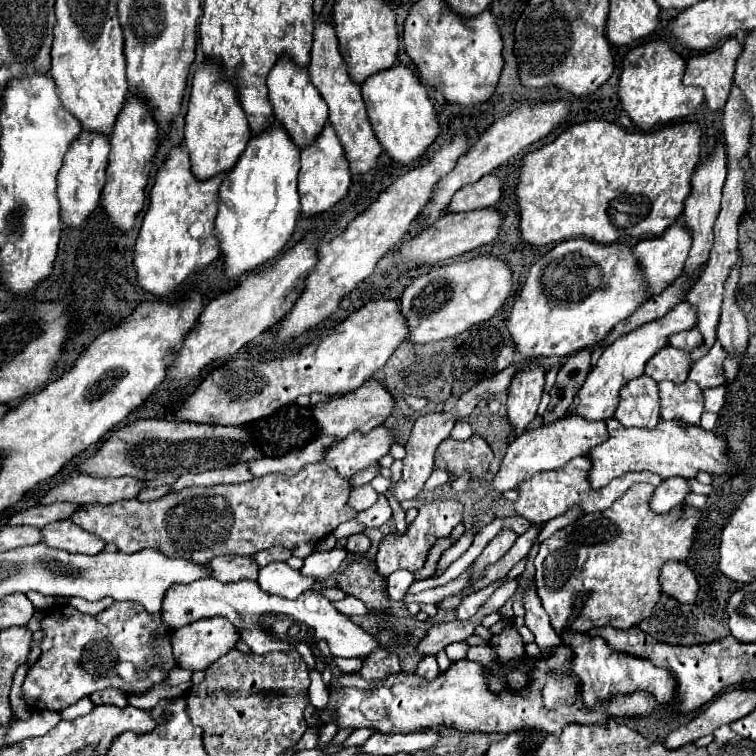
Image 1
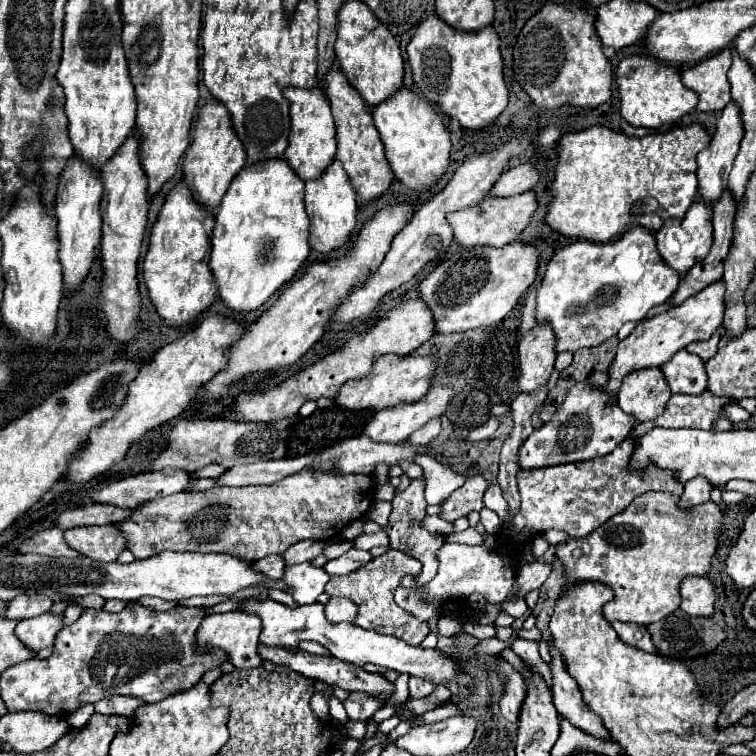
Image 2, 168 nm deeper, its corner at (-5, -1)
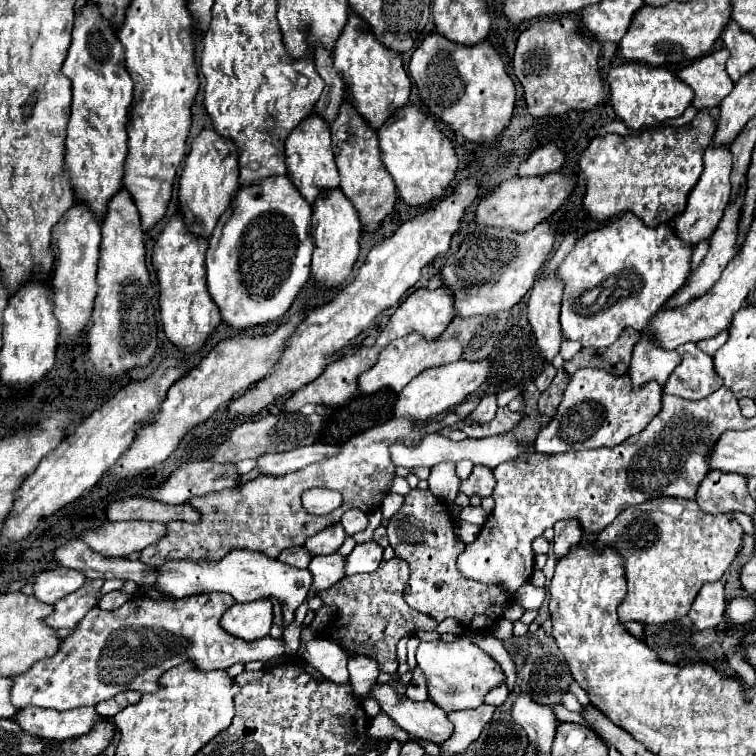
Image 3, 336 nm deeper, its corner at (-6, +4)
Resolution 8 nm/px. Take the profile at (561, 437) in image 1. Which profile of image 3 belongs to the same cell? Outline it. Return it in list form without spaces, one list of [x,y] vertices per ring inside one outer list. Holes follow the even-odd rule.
[[[581,368],[573,374],[555,418],[549,422],[549,426],[545,426],[539,432],[539,436],[535,440],[535,450],[541,454],[563,454],[563,452],[575,452],[575,450],[601,448],[601,446],[613,448],[613,446],[621,444],[623,440],[627,440],[629,436],[639,434],[651,422],[651,418],[655,418],[659,414],[661,396],[663,396],[663,388],[657,382],[647,382],[645,386],[635,388],[631,384],[631,378],[627,378],[627,376],[613,376],[599,368]]]

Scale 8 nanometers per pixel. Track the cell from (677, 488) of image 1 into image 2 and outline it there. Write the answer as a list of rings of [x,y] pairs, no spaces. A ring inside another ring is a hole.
[[[690,479],[686,485],[684,485],[684,493],[680,495],[680,501],[678,501],[678,507],[686,509],[686,507],[694,507],[698,503],[706,503],[710,501],[710,489],[712,485],[706,483],[706,479]]]

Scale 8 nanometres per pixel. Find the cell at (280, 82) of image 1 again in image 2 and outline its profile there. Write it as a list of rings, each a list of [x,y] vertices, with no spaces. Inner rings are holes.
[[[286,87],[284,95],[290,103],[290,135],[288,135],[288,149],[284,151],[284,157],[302,181],[316,179],[334,161],[336,155],[334,119],[330,113],[328,99],[320,91],[320,87],[312,87],[312,89]]]

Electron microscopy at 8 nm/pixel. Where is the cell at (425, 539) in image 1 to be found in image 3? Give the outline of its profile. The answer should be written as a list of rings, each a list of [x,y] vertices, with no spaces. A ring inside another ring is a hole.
[[[475,466],[471,478],[463,480],[461,482],[461,492],[465,492],[467,496],[491,496],[493,490],[495,490],[495,476],[493,476],[493,470],[487,468],[487,466]]]

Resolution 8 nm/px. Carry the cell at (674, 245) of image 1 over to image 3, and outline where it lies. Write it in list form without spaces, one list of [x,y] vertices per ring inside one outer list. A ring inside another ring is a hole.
[[[709,146],[703,154],[705,158],[705,170],[699,178],[699,182],[695,184],[695,188],[691,190],[689,194],[689,200],[687,200],[687,208],[683,214],[675,216],[673,220],[673,226],[675,226],[675,232],[677,236],[683,240],[683,242],[689,242],[689,244],[699,244],[701,240],[707,240],[723,212],[725,212],[725,206],[729,202],[729,196],[731,196],[731,182],[729,182],[729,174],[731,174],[731,148],[729,146]]]

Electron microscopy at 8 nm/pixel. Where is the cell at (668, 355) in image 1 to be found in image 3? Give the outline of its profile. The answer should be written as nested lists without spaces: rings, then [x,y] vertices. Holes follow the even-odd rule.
[[[683,344],[677,352],[681,356],[681,364],[663,386],[665,394],[685,400],[701,400],[723,386],[723,380],[713,368],[713,358],[701,352],[695,344]]]

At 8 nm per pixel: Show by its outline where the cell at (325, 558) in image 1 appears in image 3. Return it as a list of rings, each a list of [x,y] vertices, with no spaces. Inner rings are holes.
[[[363,542],[357,544],[355,550],[345,558],[345,570],[349,574],[363,574],[363,572],[375,572],[379,568],[379,562],[383,560],[383,548],[377,542]]]

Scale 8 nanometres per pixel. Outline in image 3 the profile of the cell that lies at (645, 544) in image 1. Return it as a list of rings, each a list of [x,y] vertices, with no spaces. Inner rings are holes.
[[[653,498],[623,510],[601,530],[597,546],[619,548],[625,558],[627,598],[617,610],[619,620],[663,624],[687,616],[701,586],[721,580],[743,548],[743,528],[733,514],[707,514],[695,500]]]

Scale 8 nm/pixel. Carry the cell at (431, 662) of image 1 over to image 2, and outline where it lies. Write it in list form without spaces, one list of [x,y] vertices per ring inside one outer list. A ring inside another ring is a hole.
[[[410,677],[410,697],[418,699],[418,697],[428,697],[434,691],[434,683],[422,679],[422,677]]]

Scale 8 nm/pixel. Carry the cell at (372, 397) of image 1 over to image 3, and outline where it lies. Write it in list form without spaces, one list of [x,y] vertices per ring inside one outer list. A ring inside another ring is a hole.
[[[407,334],[407,336],[391,342],[379,354],[377,364],[359,378],[359,388],[363,394],[373,394],[373,392],[379,392],[381,388],[391,388],[395,392],[401,392],[423,370],[455,362],[461,358],[461,354],[463,354],[463,346],[455,338],[451,338],[451,340],[425,340],[421,334]]]

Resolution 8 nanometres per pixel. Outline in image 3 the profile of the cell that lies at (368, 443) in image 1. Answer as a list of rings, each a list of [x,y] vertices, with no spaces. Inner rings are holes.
[[[487,358],[477,360],[477,362],[457,360],[451,364],[439,366],[439,368],[425,370],[417,378],[413,378],[413,382],[409,386],[405,386],[403,392],[399,394],[397,404],[395,404],[395,416],[409,416],[409,418],[415,418],[417,422],[439,416],[439,414],[447,412],[449,408],[459,406],[469,394],[473,394],[487,380],[489,372],[491,372],[491,360],[487,360]]]

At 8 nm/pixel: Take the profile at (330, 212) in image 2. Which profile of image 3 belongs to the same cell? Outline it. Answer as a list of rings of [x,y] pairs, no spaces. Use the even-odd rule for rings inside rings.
[[[339,188],[329,192],[325,198],[319,198],[313,204],[311,228],[313,228],[315,246],[317,246],[313,250],[313,262],[311,262],[311,274],[313,274],[315,286],[319,286],[321,290],[337,288],[349,278],[349,274],[357,262],[359,236],[361,236],[359,216],[355,214],[353,204],[345,198],[345,194]]]

